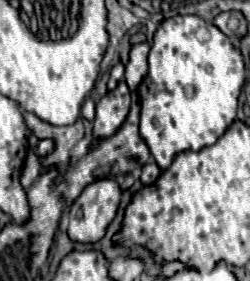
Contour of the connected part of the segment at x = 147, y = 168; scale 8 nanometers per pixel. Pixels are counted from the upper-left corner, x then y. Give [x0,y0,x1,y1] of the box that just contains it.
[140,161,160,185]

